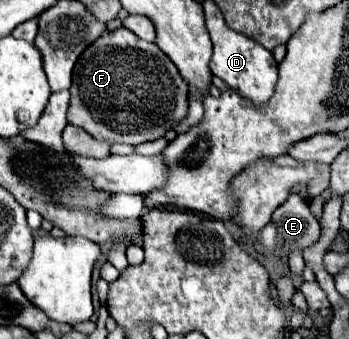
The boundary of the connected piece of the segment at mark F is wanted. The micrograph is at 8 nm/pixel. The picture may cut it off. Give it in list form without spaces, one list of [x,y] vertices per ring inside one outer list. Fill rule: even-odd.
[[[118,27],[116,31],[104,31],[92,45],[84,49],[74,65],[68,123],[82,127],[86,133],[108,143],[140,145],[164,137],[188,111],[188,85],[180,77],[174,63],[158,49],[156,43],[142,41],[132,31]]]

